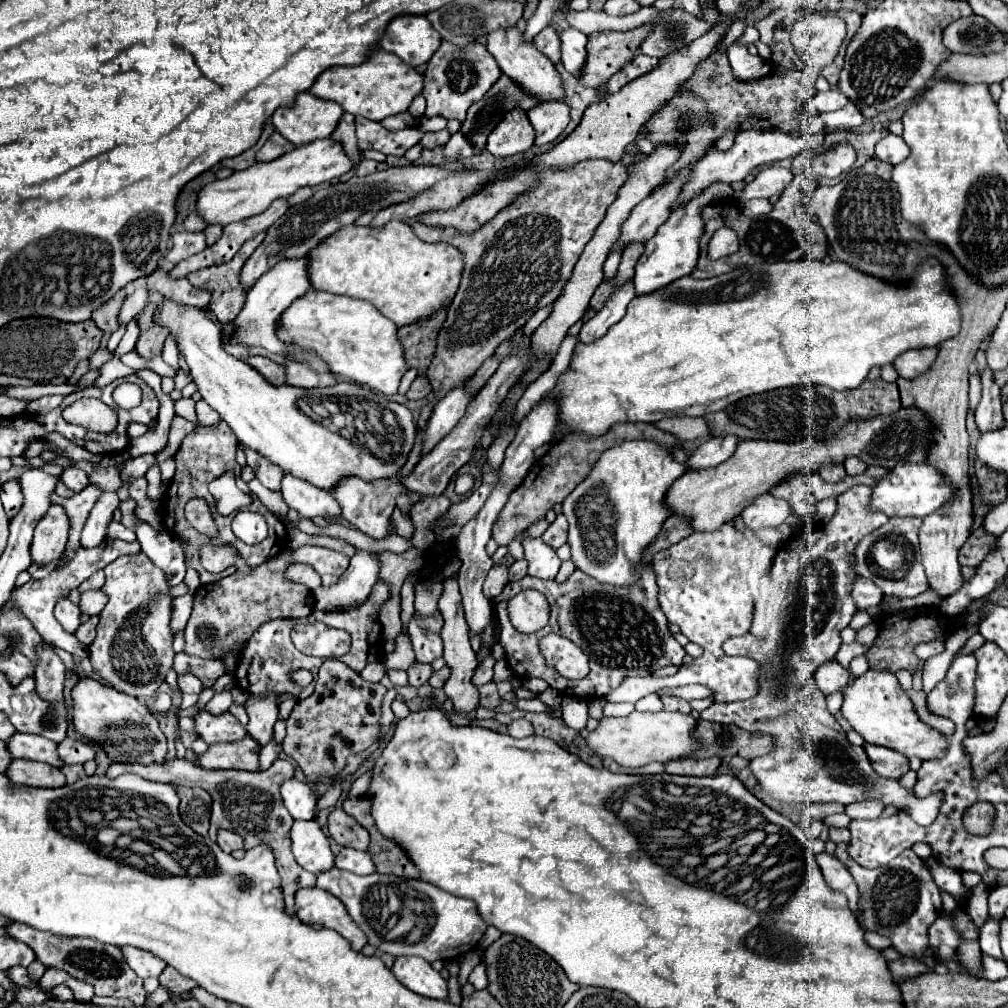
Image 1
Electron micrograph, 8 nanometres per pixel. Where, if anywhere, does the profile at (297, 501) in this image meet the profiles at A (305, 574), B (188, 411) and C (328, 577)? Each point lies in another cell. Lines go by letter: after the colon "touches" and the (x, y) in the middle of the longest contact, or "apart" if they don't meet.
A: apart
B: apart
C: apart

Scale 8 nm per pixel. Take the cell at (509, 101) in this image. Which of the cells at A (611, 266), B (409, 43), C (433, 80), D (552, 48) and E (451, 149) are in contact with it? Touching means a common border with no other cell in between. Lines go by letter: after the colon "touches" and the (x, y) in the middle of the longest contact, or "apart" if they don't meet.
A: apart
B: apart
C: touches (480, 99)
D: apart
E: touches (469, 139)

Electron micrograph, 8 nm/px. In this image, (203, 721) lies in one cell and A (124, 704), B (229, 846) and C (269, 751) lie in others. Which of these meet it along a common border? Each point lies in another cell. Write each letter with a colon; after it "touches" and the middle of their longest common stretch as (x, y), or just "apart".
A: apart
B: apart
C: apart

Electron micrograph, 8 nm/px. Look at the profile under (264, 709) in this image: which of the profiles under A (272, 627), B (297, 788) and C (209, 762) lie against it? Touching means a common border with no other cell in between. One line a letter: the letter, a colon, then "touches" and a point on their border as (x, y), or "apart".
A: touches (265, 694)
B: apart
C: touches (254, 739)

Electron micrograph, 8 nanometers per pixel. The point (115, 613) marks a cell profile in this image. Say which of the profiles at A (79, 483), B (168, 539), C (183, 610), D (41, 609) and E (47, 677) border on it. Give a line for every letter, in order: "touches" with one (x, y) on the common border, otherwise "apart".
A: apart
B: touches (158, 566)
C: touches (171, 617)
D: touches (121, 556)
E: apart

